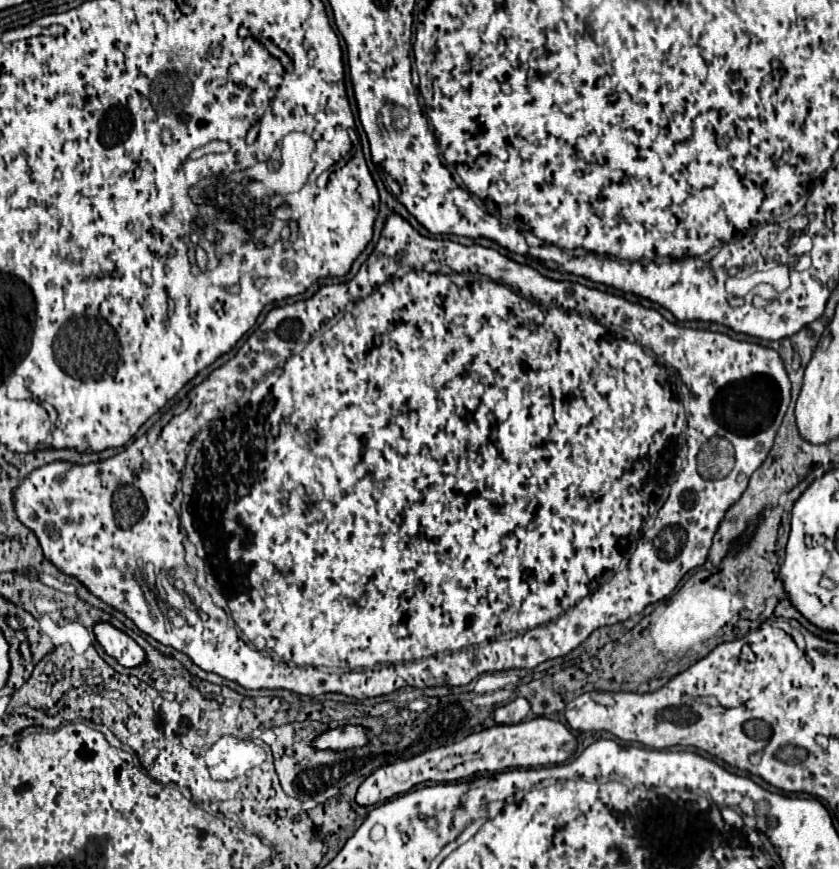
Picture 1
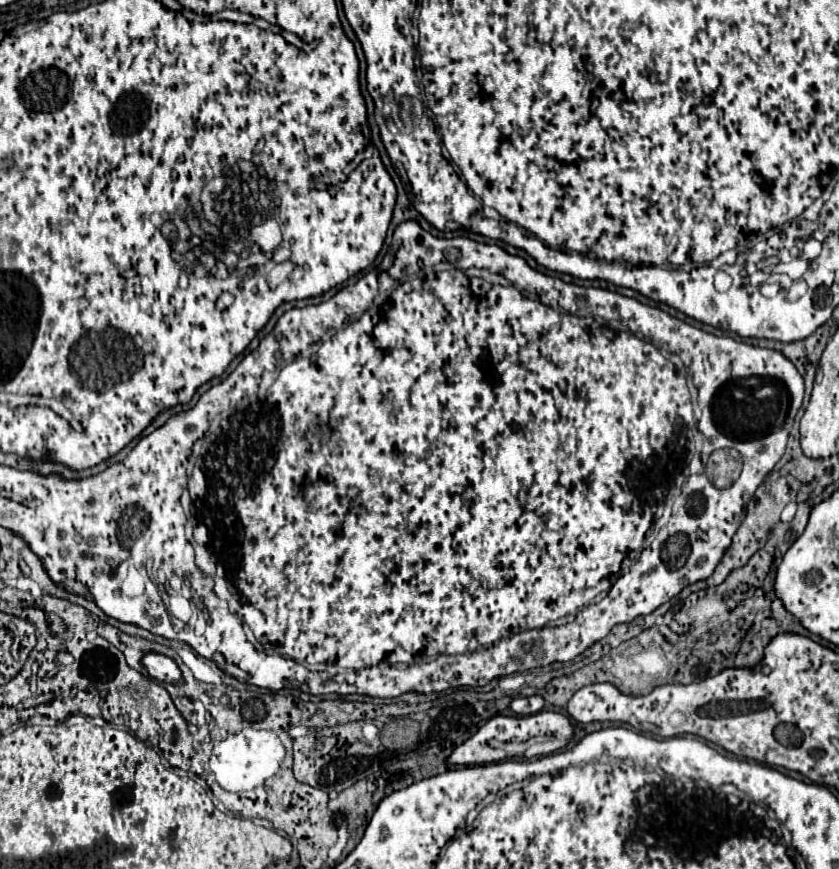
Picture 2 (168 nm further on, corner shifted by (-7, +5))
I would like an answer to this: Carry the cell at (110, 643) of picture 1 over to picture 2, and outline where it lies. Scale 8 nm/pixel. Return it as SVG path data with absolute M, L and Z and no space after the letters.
M147 651L141 657L141 665L147 669L147 673L153 679L171 681L171 683L179 683L181 681L181 671L179 671L177 663L173 659L169 659L167 655L161 655L157 651Z

